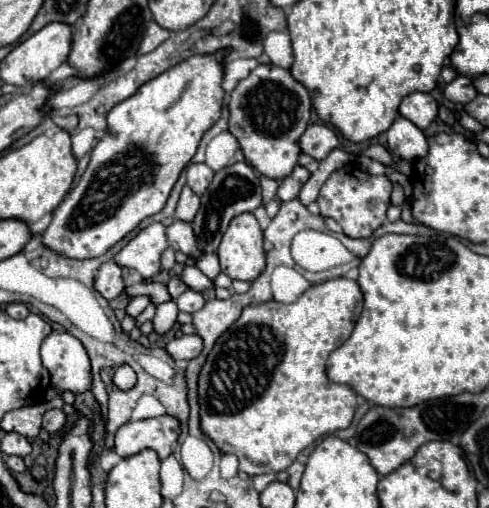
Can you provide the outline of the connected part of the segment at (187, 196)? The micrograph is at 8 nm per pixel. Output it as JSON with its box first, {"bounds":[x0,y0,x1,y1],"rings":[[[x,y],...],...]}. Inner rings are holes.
{"bounds":[176,185,200,223],"rings":[[[186,185],[182,189],[182,195],[180,195],[180,201],[178,201],[178,207],[176,207],[176,219],[190,223],[198,209],[200,209],[200,197]]]}

